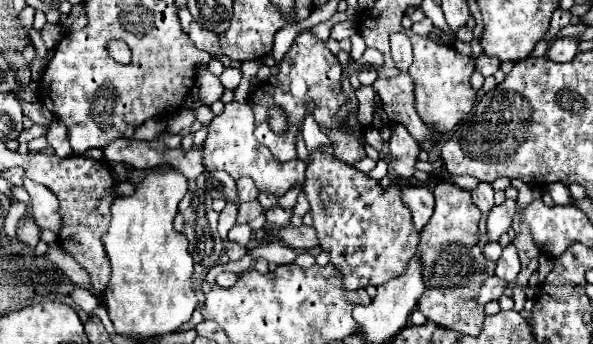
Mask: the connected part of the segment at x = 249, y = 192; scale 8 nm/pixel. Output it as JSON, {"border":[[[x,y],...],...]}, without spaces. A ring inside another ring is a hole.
{"border":[[[242,177],[236,181],[238,183],[238,195],[240,195],[240,201],[246,203],[246,201],[256,201],[258,199],[258,189],[256,185],[252,183],[252,179],[248,177]]]}

